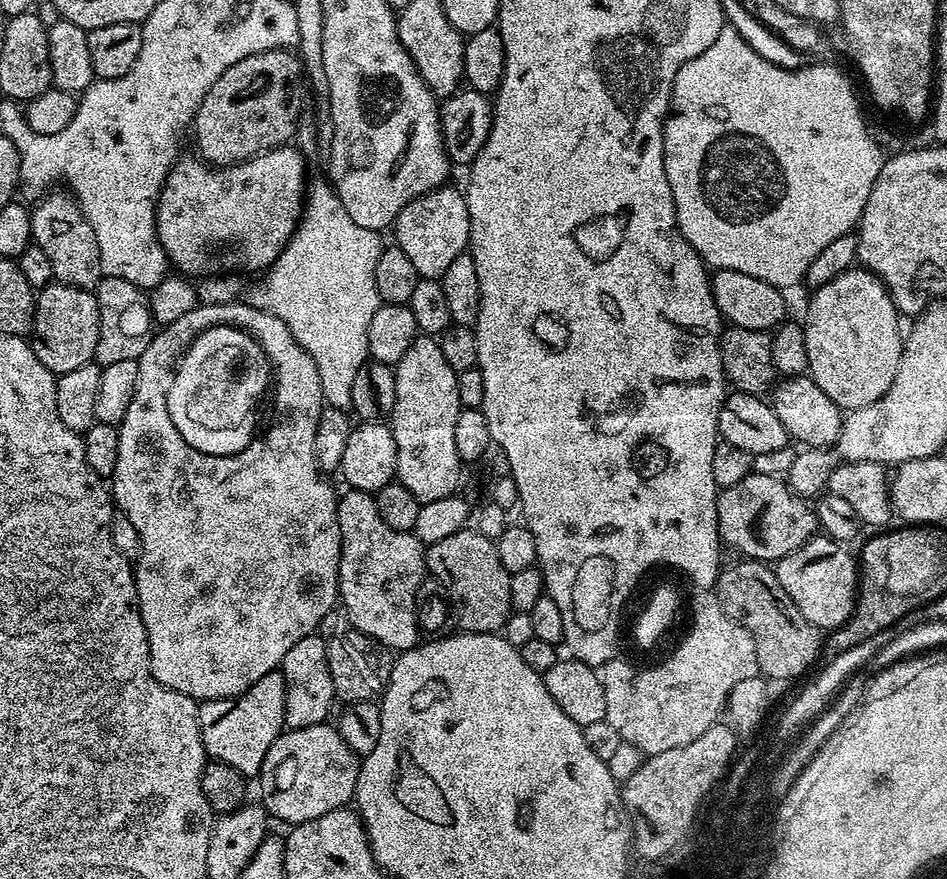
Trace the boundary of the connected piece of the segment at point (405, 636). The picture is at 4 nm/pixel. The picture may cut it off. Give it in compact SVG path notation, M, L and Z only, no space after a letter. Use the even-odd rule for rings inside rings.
M348 490L337 499L336 513L338 514L338 530L340 531L340 565L338 566L338 578L340 579L340 590L338 593L339 603L344 604L344 612L348 615L348 620L353 629L362 634L366 634L370 638L374 638L379 642L383 648L395 650L397 653L405 652L408 648L415 648L418 641L421 639L422 633L418 622L416 621L416 601L421 595L422 587L420 583L423 582L424 576L426 580L426 565L424 563L424 553L426 546L413 531L403 532L402 530L390 530L390 526L386 526L386 522L382 522L382 518L378 514L378 506L376 505L376 497L370 492L358 492L355 490Z

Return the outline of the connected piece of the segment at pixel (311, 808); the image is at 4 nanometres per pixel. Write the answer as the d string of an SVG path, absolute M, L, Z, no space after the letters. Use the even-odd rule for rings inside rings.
M325 722L306 726L305 728L288 728L266 750L266 758L260 767L258 783L264 795L262 808L274 821L281 820L287 826L295 826L302 822L310 822L314 818L322 818L322 814L330 814L330 810L338 810L353 803L356 795L356 783L360 773L361 761L355 752L346 746L339 727Z

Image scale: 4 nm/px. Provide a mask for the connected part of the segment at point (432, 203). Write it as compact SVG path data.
M441 186L424 196L414 198L398 214L394 225L394 244L410 258L420 278L439 280L440 275L468 248L470 214L461 189Z

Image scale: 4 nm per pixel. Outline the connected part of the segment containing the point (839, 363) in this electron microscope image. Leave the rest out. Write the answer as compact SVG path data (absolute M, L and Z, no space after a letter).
M853 266L838 278L826 282L826 286L815 289L808 300L808 313L802 317L806 334L806 358L808 359L807 375L841 410L865 408L890 390L890 382L894 382L894 374L898 374L898 362L902 358L904 340L900 323L902 317L896 311L894 302L888 293L888 287L867 268Z

